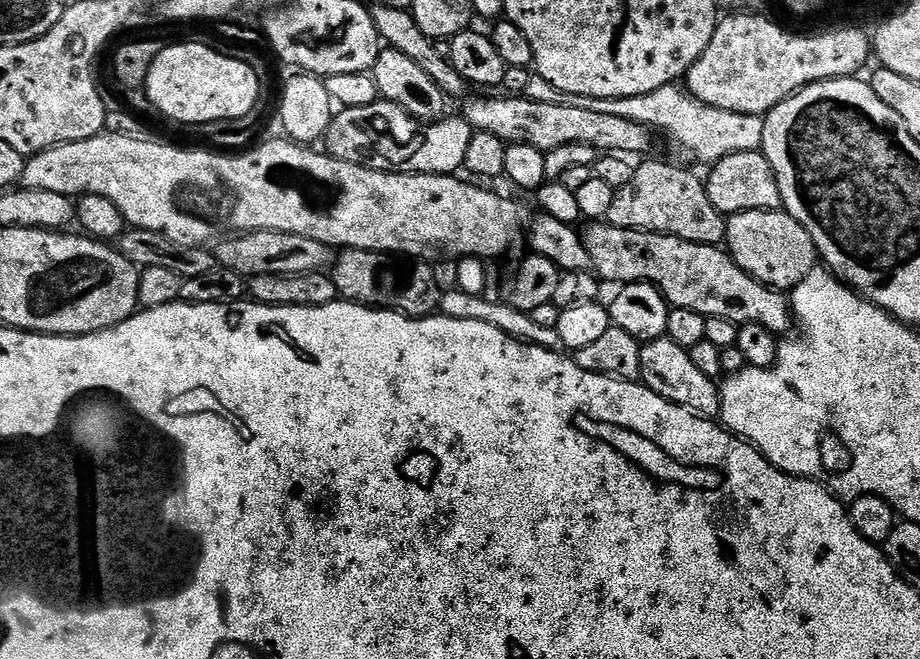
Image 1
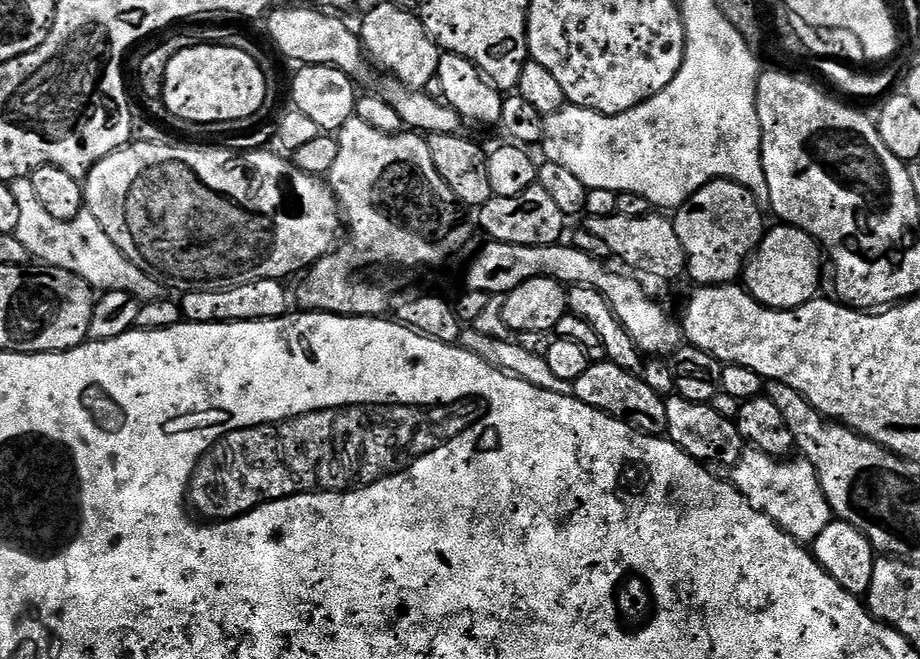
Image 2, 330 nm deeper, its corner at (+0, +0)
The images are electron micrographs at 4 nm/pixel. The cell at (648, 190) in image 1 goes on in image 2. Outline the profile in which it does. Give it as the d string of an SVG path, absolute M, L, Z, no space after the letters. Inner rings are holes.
M664 214L646 216L593 216L587 222L588 228L617 256L640 272L649 272L660 280L683 277L686 272L688 256L684 253L682 242L676 233L676 225Z

